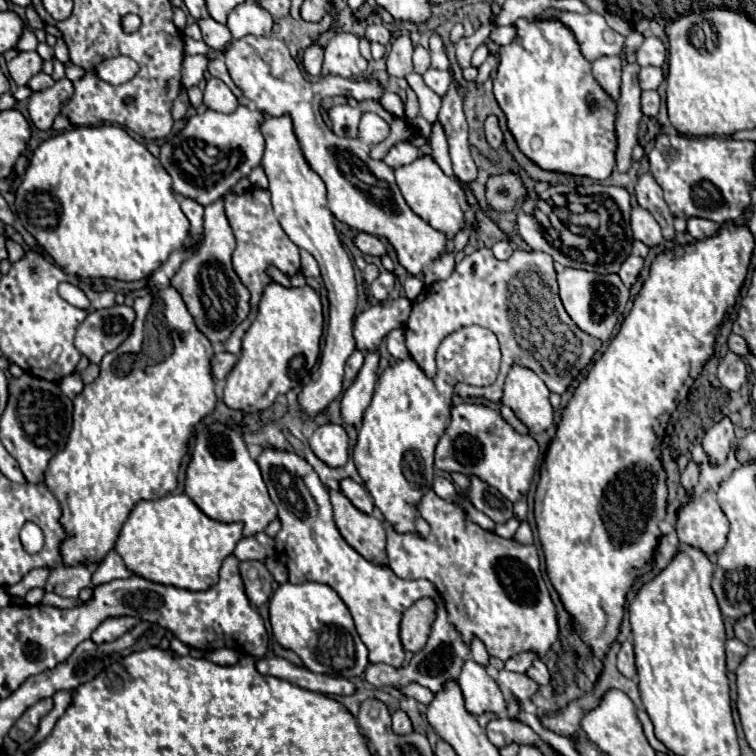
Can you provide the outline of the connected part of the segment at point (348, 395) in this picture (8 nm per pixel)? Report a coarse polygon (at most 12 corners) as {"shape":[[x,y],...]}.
{"shape":[[366,354],[340,412],[348,426],[362,426],[378,370],[378,354]]}

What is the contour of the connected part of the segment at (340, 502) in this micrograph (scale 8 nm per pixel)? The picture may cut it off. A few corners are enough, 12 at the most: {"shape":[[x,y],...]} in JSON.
{"shape":[[330,490],[342,538],[364,558],[388,564],[382,522]]}

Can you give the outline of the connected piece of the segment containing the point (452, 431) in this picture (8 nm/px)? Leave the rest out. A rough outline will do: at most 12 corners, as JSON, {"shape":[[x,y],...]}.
{"shape":[[456,404],[434,466],[516,502],[538,442],[486,404]]}

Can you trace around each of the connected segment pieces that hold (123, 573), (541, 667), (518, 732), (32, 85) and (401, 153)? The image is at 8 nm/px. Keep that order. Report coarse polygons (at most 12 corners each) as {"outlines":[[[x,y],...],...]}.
{"outlines":[[[110,552],[92,576],[92,582],[108,584],[130,578],[118,552]],[[542,660],[528,668],[538,684],[550,684],[550,670]],[[510,718],[490,720],[488,740],[502,748],[510,742],[550,748],[530,726]],[[38,72],[30,78],[30,90],[44,90],[54,84],[52,76]],[[398,142],[384,162],[390,168],[410,164],[418,156],[416,146]]]}

